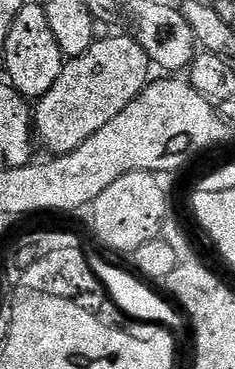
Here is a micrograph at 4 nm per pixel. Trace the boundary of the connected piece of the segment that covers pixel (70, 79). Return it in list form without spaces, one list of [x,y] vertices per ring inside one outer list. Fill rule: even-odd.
[[[114,33],[106,40],[93,40],[91,49],[68,60],[59,73],[59,81],[41,99],[36,100],[33,112],[33,130],[36,138],[49,150],[50,156],[66,155],[87,137],[99,133],[107,121],[119,117],[135,97],[151,81],[151,64],[147,53],[132,34]]]

